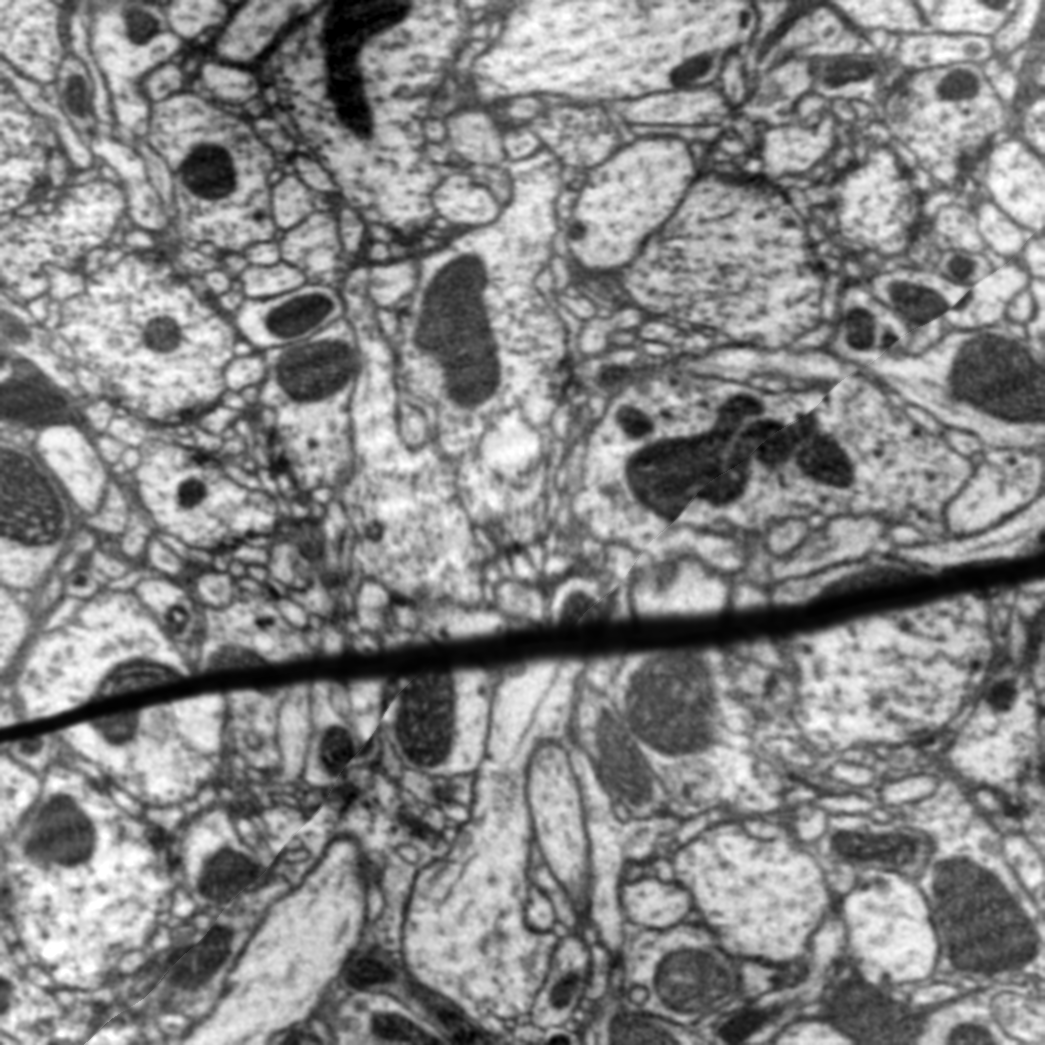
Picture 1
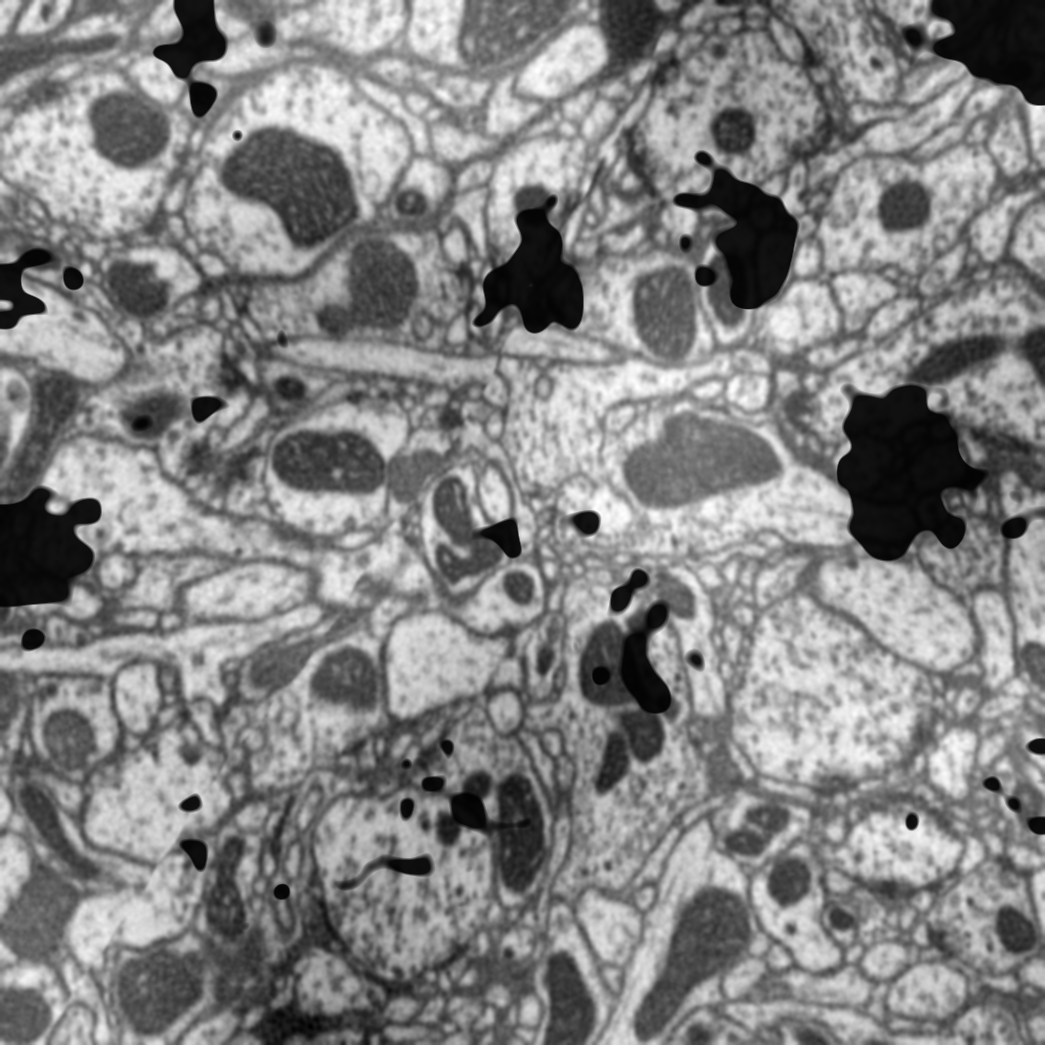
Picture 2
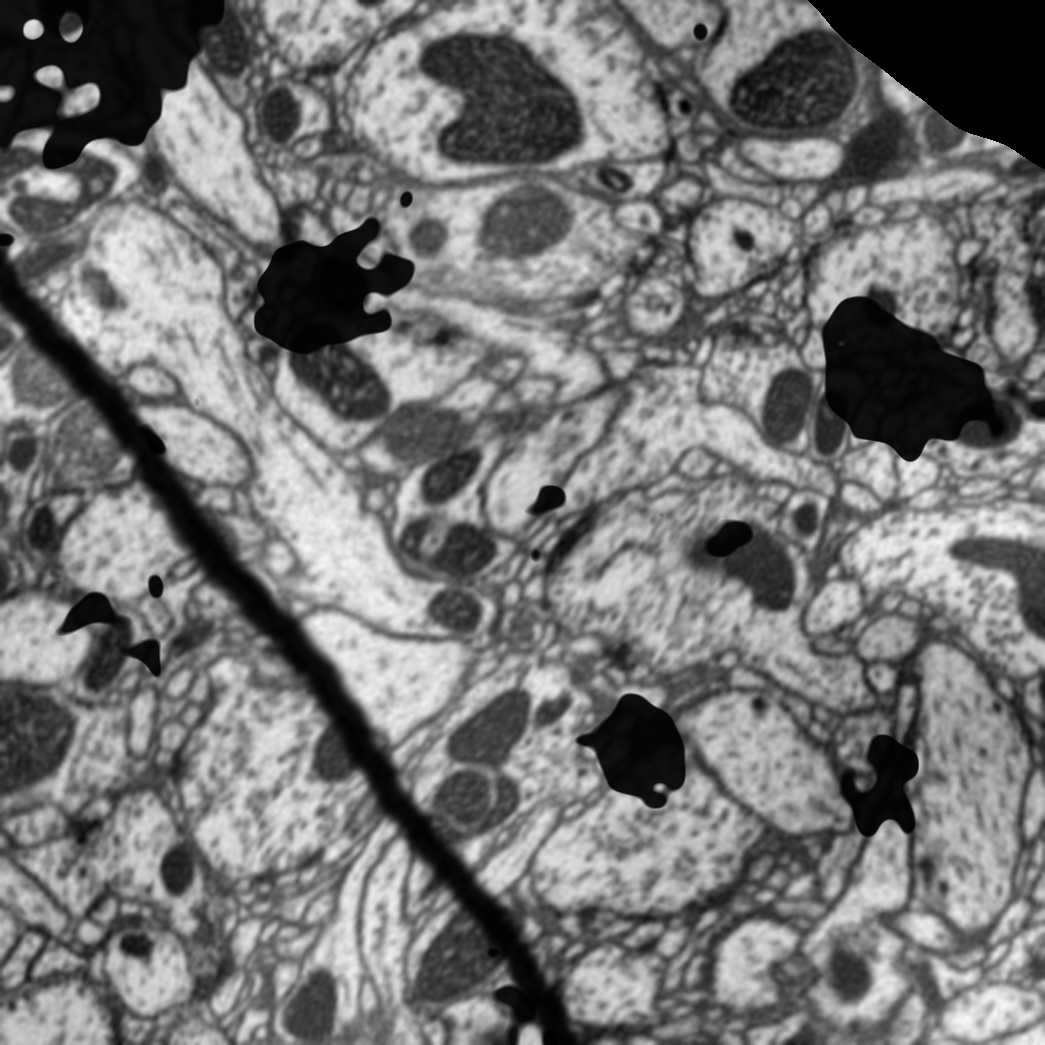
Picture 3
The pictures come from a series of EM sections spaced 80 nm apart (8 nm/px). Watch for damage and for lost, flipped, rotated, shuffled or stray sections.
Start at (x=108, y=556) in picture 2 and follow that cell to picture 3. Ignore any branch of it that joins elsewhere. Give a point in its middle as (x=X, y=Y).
(x=146, y=380)

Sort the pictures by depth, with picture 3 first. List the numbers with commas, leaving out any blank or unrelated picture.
3, 1, 2

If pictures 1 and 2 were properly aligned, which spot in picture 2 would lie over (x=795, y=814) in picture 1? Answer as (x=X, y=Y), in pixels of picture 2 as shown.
(x=256, y=804)

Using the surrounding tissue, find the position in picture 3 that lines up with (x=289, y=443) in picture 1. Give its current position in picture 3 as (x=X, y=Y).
(x=749, y=345)

